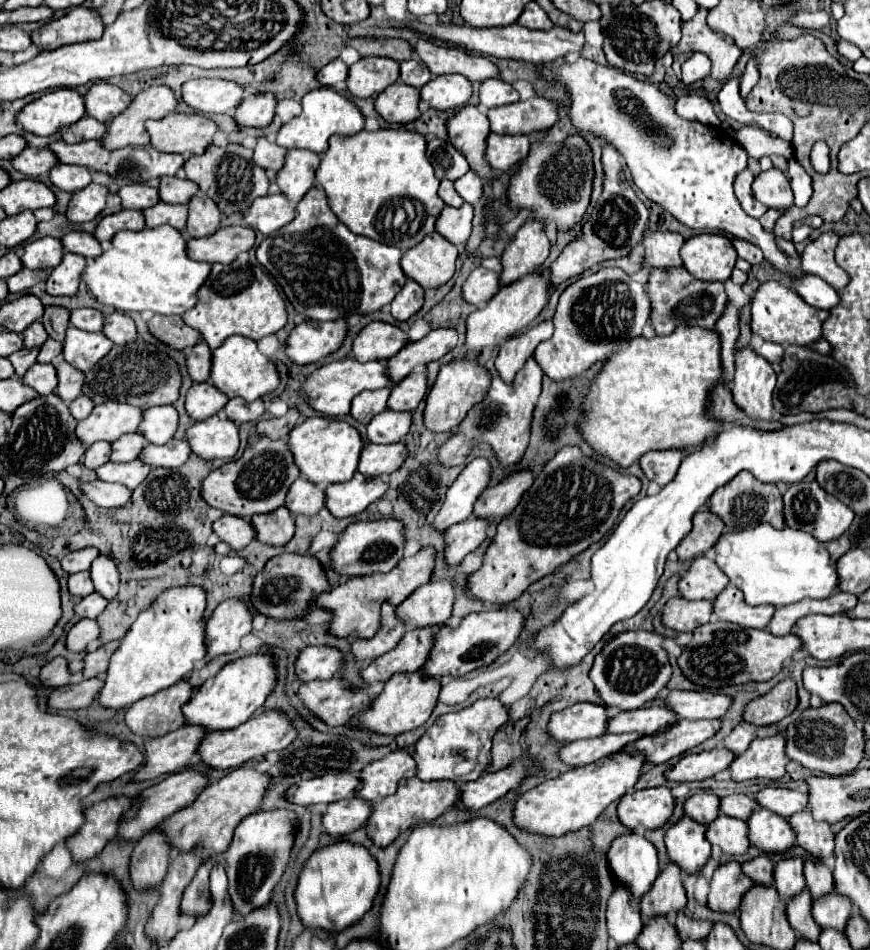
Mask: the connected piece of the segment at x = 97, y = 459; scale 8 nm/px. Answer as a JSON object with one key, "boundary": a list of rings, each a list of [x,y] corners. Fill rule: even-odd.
{"boundary":[[[97,441],[93,443],[91,447],[85,449],[85,459],[83,459],[83,465],[87,469],[97,469],[99,465],[107,463],[109,461],[109,443],[103,443],[103,441]]]}

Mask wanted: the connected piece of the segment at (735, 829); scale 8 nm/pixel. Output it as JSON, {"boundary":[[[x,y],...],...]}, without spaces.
{"boundary":[[[719,815],[715,823],[707,825],[705,837],[711,845],[719,845],[725,855],[745,855],[749,849],[747,823],[727,815]]]}

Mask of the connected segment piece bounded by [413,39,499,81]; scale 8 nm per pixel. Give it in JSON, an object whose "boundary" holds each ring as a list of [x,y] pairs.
{"boundary":[[[419,39],[415,43],[417,57],[429,67],[431,75],[445,75],[445,73],[459,73],[465,75],[469,81],[483,81],[489,77],[497,77],[497,67],[483,55],[467,53],[455,45],[433,43],[429,39]]]}

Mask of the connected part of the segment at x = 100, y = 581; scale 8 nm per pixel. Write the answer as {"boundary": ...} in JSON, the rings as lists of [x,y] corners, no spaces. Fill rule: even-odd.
{"boundary":[[[99,555],[91,563],[89,573],[91,573],[91,581],[95,585],[95,593],[99,593],[107,601],[111,601],[119,591],[119,573],[117,573],[117,567],[115,567],[115,561]]]}

